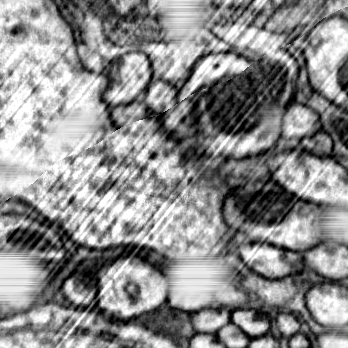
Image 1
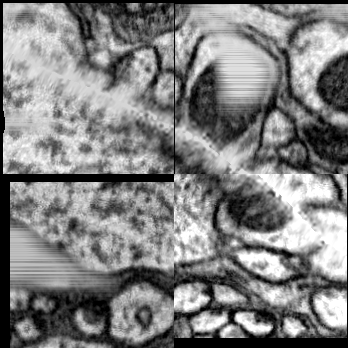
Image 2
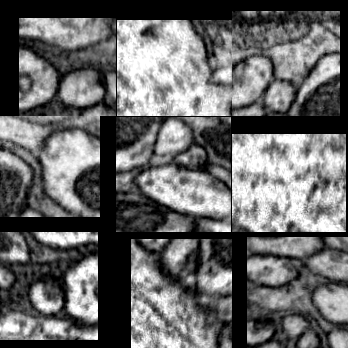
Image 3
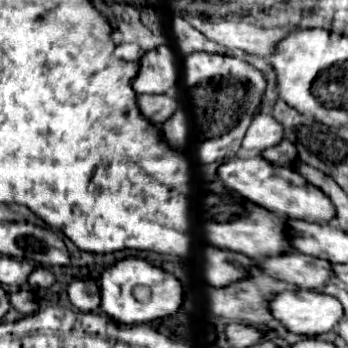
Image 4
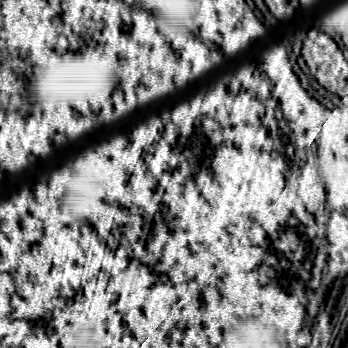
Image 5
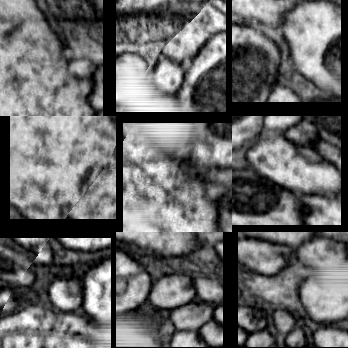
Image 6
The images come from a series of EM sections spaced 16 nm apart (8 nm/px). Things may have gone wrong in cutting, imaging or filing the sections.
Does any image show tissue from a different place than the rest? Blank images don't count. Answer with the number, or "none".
5

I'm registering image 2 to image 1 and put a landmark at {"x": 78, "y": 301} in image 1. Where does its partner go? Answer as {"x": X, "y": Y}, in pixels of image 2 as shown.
{"x": 89, "y": 332}

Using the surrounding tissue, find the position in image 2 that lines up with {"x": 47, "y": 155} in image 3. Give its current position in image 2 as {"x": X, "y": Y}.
{"x": 292, "y": 48}

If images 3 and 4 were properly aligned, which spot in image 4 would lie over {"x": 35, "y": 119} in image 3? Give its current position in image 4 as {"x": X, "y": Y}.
{"x": 270, "y": 24}

